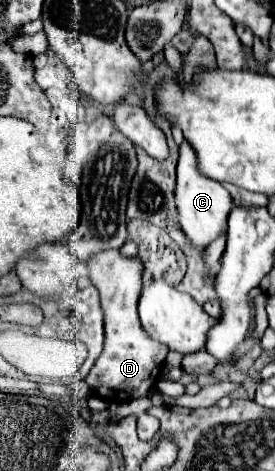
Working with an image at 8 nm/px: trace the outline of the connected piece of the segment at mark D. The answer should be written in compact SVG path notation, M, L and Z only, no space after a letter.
M104 251L88 261L88 277L100 291L104 311L104 351L84 381L102 399L126 401L144 397L156 385L168 349L164 349L160 341L152 341L138 319L136 303L142 291L142 263L140 259L126 259L118 251Z

